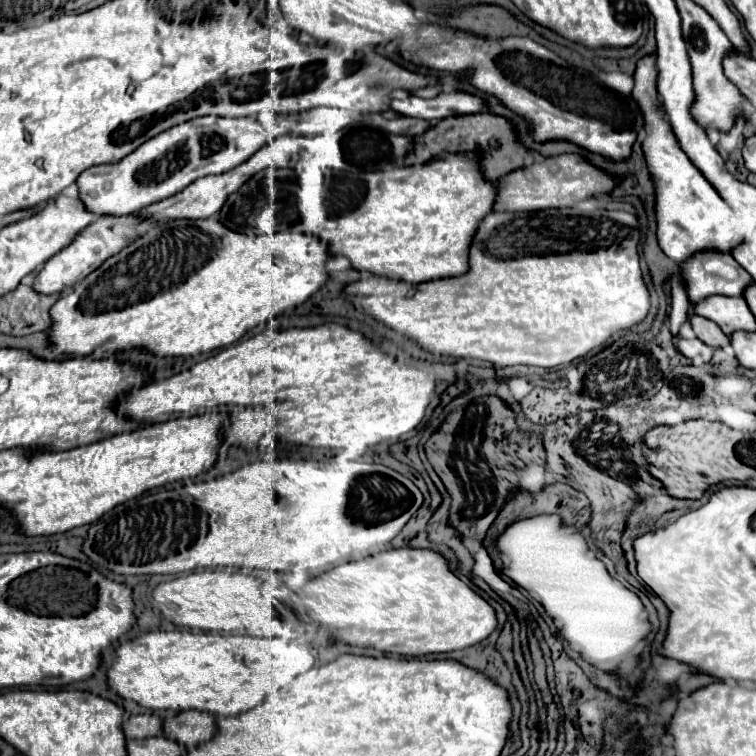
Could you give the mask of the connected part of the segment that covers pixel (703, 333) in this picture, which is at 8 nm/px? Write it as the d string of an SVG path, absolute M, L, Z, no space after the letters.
M694 315L690 323L692 323L692 329L696 331L698 339L708 343L710 347L728 347L730 345L730 337L714 321L708 321L704 317Z

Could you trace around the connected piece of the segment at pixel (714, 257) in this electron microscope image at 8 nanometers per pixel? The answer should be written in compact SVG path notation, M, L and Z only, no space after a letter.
M706 251L698 253L682 265L690 303L698 303L710 295L742 297L752 283L750 273L742 271L732 255Z

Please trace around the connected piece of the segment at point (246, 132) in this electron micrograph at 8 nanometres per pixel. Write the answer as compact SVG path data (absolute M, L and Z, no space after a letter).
M204 115L198 119L190 119L188 123L174 125L156 137L148 139L142 143L136 151L120 159L118 163L108 163L108 165L94 165L86 169L78 177L78 189L80 189L80 199L84 201L88 211L94 211L98 215L124 215L124 213L134 213L140 211L142 207L148 207L152 203L158 203L162 199L168 199L174 193L180 193L184 187L194 183L200 177L206 175L218 175L234 169L236 165L248 161L262 145L268 143L268 133L262 127L262 123L254 117L216 117L216 115Z

